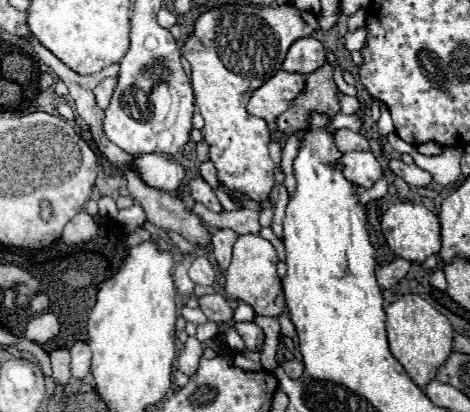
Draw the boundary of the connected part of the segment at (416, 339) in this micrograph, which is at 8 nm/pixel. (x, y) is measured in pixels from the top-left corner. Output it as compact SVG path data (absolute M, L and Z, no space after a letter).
M414 293L402 295L398 301L386 307L386 331L392 355L402 363L402 367L408 371L408 375L418 387L424 387L436 377L438 367L446 361L452 351L454 331L450 321Z

